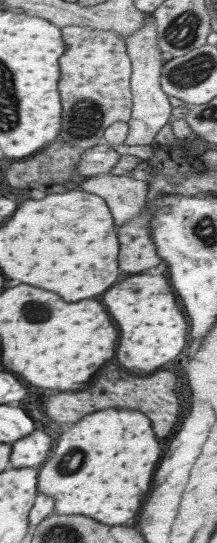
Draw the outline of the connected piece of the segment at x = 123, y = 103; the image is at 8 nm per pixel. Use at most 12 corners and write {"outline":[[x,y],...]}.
{"outline":[[62,27],[62,131],[85,151],[127,122],[127,43]]}

